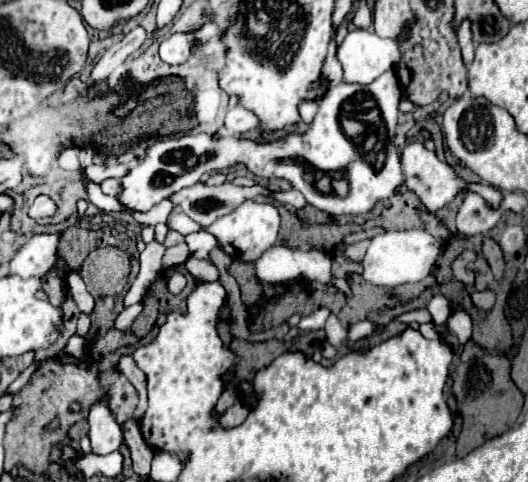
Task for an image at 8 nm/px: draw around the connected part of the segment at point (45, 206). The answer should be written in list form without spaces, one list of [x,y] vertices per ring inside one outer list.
[[[38,196],[36,200],[34,200],[34,204],[30,206],[30,210],[28,210],[28,214],[32,216],[32,218],[44,218],[44,216],[52,216],[56,212],[56,204],[48,198],[48,196]]]

